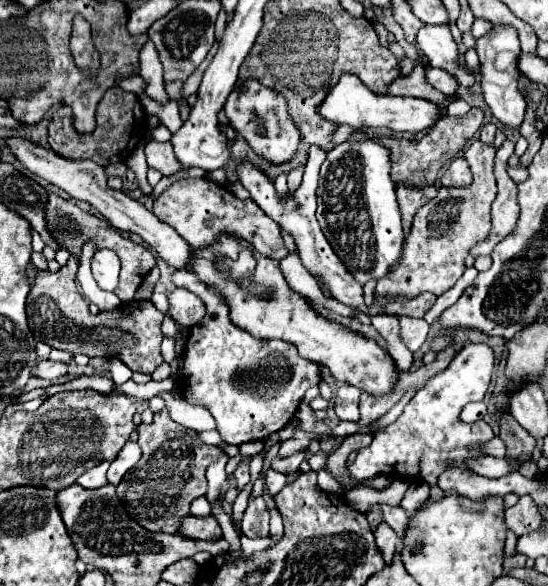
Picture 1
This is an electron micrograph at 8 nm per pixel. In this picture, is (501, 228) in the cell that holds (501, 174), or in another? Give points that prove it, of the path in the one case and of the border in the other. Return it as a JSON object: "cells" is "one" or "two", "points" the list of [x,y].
{"cells":"one","points":[[500,201]]}

